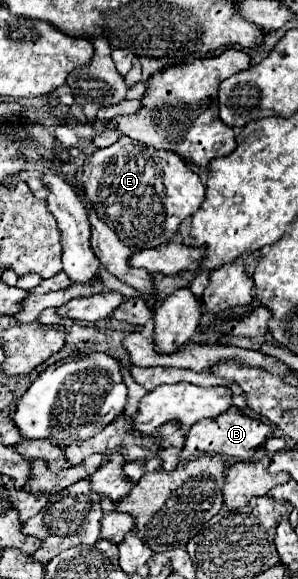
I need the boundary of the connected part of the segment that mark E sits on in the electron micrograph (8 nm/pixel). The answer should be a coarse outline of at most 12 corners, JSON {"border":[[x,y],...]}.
{"border":[[132,138],[84,162],[84,194],[132,250],[204,200],[178,154]]}

